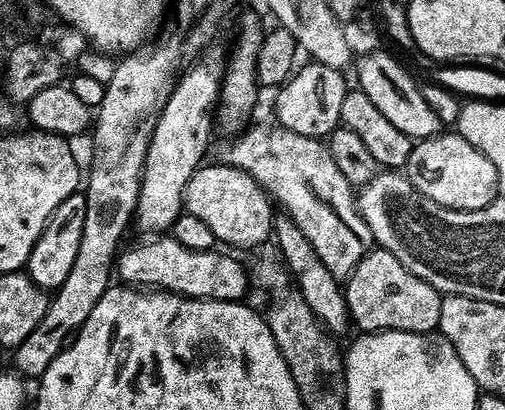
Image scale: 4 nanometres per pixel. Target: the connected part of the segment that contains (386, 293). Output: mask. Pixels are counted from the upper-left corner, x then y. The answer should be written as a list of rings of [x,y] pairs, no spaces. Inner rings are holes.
[[[370,248],[349,274],[343,290],[349,316],[352,324],[358,325],[358,330],[367,333],[380,333],[383,329],[431,333],[439,326],[442,294],[423,279],[411,275],[411,271],[407,271],[407,267],[386,249]]]

